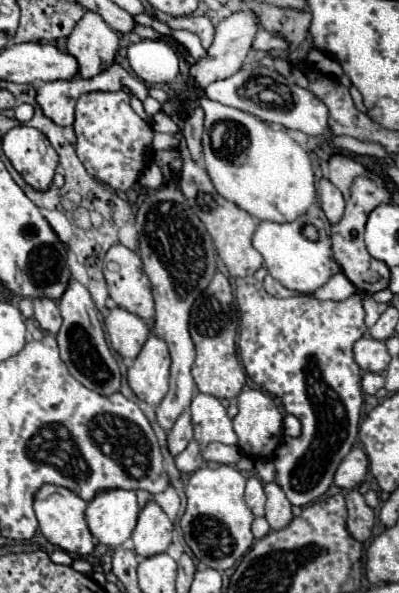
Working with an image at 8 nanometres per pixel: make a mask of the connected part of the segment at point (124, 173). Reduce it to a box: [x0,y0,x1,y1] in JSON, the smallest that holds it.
[75,91,151,191]

